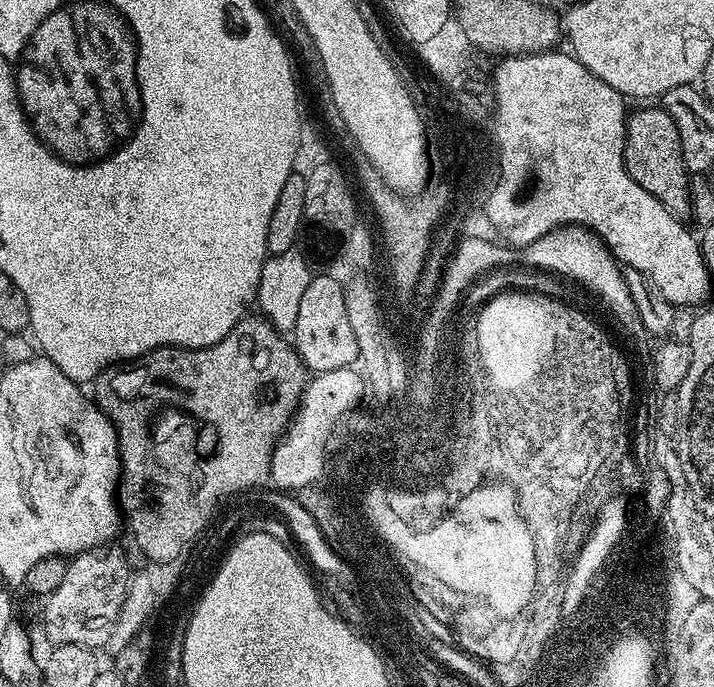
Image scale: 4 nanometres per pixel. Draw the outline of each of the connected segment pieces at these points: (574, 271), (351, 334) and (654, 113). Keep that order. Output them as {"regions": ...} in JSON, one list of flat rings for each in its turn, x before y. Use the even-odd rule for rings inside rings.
{"regions":[[[561,225,549,229,542,238,536,239,519,250,506,246,506,256,512,256,512,262,515,265,550,270,566,276,575,280,579,287,588,284,588,287,592,286,594,290,598,290,598,293,602,294,608,302,616,304,616,308,624,308,624,320,634,320,637,306,625,285,623,269,603,240,587,228,580,225]],[[332,274,313,275,310,286,306,286,302,294,302,302,298,305,298,322,290,334,305,368,309,373,319,374,330,368,346,367,356,350,357,333,358,329,350,322,350,314,346,310,342,283]],[[640,106,636,113,627,117,624,125,624,168,646,190,646,194,654,194,674,218,687,221,692,214,690,206,690,173,682,158,682,146,678,142,678,126,674,126,674,118,666,114,663,106]]]}

